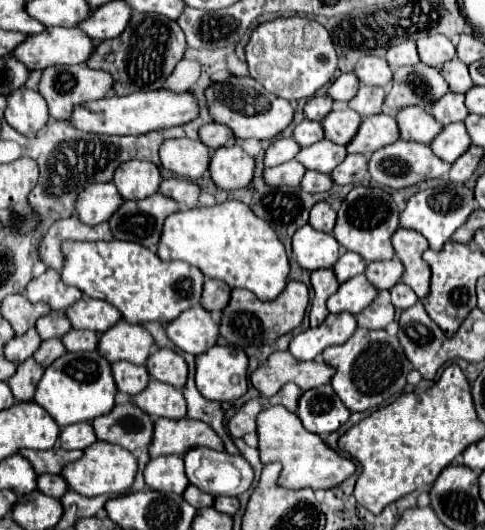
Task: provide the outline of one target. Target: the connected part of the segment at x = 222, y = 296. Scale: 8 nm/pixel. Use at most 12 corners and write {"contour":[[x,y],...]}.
{"contour":[[205,278],[201,306],[221,312],[231,288],[221,280]]}

